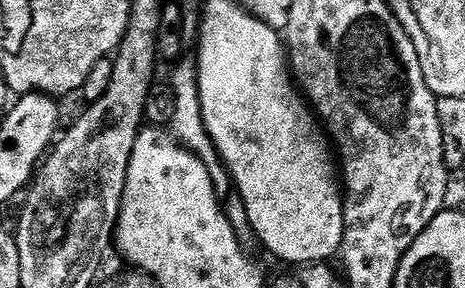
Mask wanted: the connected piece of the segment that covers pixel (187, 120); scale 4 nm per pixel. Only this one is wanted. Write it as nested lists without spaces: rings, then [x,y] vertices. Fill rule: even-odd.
[[[184,56],[175,63],[175,66],[176,71],[173,72],[172,78],[170,77],[170,85],[174,92],[174,116],[170,123],[171,133],[177,142],[181,142],[183,146],[194,151],[199,159],[206,164],[206,168],[210,172],[211,182],[214,184],[216,197],[221,200],[226,199],[226,209],[228,217],[232,220],[234,236],[238,236],[238,240],[246,248],[251,247],[251,242],[254,242],[254,235],[250,216],[246,212],[246,204],[240,194],[233,192],[232,177],[229,176],[229,172],[220,158],[220,153],[214,148],[212,137],[206,132],[206,124],[202,120],[202,104],[198,92],[198,72],[196,71],[195,61],[191,57]],[[228,194],[230,196],[227,202],[226,196]]]

